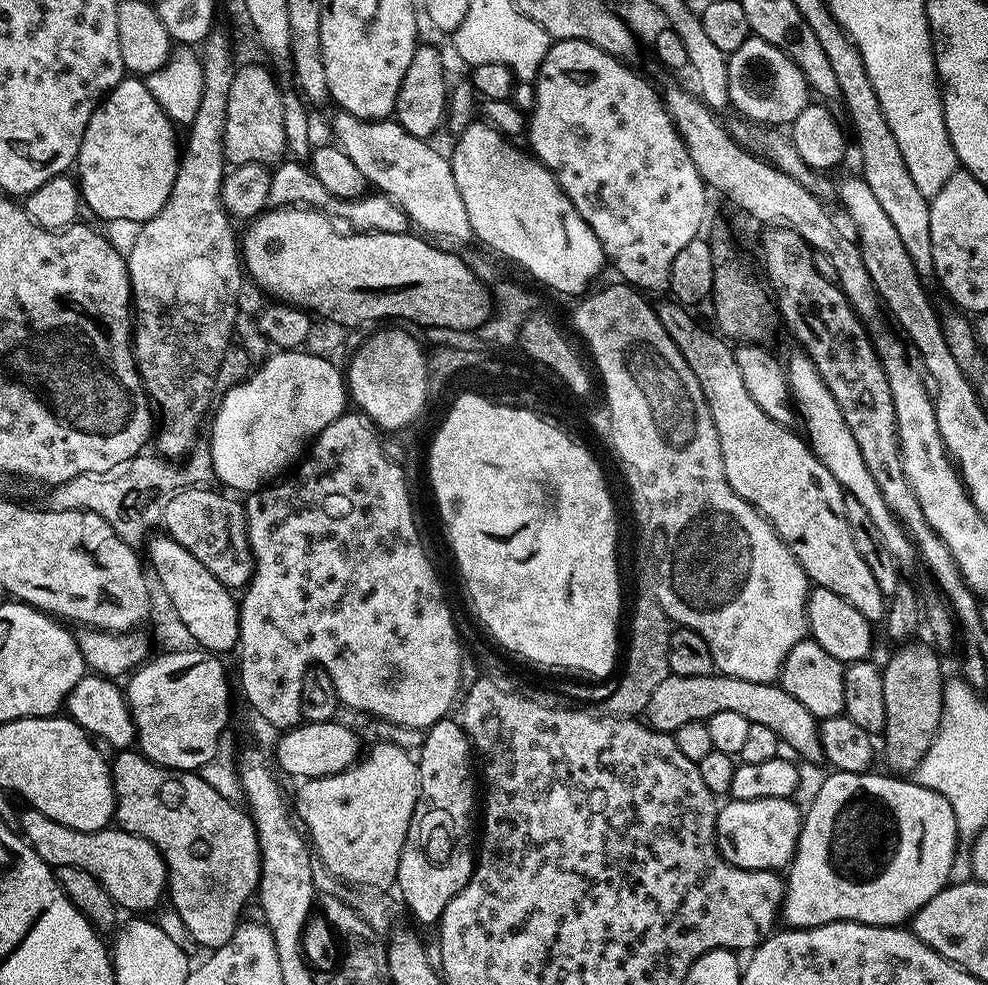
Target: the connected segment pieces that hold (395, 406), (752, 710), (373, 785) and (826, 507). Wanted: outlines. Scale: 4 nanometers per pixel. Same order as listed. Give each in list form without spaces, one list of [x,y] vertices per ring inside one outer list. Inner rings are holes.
[[[388,328],[386,330],[373,331],[369,337],[360,346],[359,350],[354,352],[349,359],[350,368],[346,370],[346,384],[349,395],[362,408],[360,409],[379,429],[386,429],[386,432],[396,432],[412,423],[422,412],[426,398],[430,395],[428,387],[428,365],[426,354],[423,354],[418,341],[419,339],[408,333],[406,329]]]
[[[711,672],[709,676],[686,678],[669,674],[662,683],[654,689],[646,709],[647,723],[660,732],[676,733],[686,722],[707,722],[714,714],[722,710],[731,710],[733,714],[742,714],[750,723],[766,726],[774,730],[781,745],[789,753],[795,754],[801,761],[808,764],[825,763],[822,742],[820,741],[820,725],[814,714],[794,698],[794,694],[786,694],[779,683],[750,682],[746,678],[725,676],[723,672]]]
[[[376,742],[367,752],[338,774],[305,779],[296,792],[294,816],[306,832],[308,827],[311,847],[329,875],[356,884],[352,886],[388,890],[396,882],[402,846],[420,793],[420,774],[407,748]]]
[[[669,301],[655,305],[656,317],[678,346],[686,366],[694,370],[698,386],[702,386],[714,418],[726,482],[767,518],[815,587],[825,587],[840,595],[869,621],[883,621],[886,597],[878,590],[870,566],[866,566],[862,554],[858,554],[858,546],[854,546],[844,513],[846,493],[834,474],[818,462],[811,448],[792,433],[791,427],[771,420],[762,406],[750,398],[738,370],[735,349],[715,331],[712,333],[698,325],[682,304]]]

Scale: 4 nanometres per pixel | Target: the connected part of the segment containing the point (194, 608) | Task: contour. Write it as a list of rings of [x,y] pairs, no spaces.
[[[166,534],[159,535],[153,535],[147,541],[146,549],[148,548],[149,560],[147,563],[150,568],[150,563],[152,563],[152,568],[156,571],[155,579],[160,582],[167,596],[174,602],[174,607],[178,610],[179,617],[182,618],[185,633],[193,641],[196,639],[201,649],[213,654],[225,654],[224,652],[230,651],[231,648],[233,651],[240,638],[240,610],[237,597],[222,582],[218,582],[218,578],[214,578],[214,574],[210,574],[210,570],[206,570],[206,566],[202,566],[202,562],[198,562],[194,554],[190,554],[190,550],[178,546],[178,542],[174,542]]]

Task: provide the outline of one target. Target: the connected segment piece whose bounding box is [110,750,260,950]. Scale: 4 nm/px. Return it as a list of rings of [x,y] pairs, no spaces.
[[[120,750],[115,753],[116,757],[111,757],[110,767],[112,770],[112,785],[116,795],[116,815],[115,823],[123,832],[129,832],[135,836],[141,836],[150,841],[164,856],[164,864],[168,868],[168,887],[166,896],[170,902],[170,908],[182,918],[183,925],[190,930],[191,937],[198,943],[199,947],[204,950],[215,950],[226,946],[230,938],[234,938],[238,925],[241,923],[240,911],[244,908],[244,903],[248,899],[257,895],[260,887],[260,847],[258,846],[258,834],[256,828],[252,825],[252,817],[243,807],[231,804],[218,789],[212,784],[207,784],[195,771],[180,772],[177,768],[164,768],[161,764],[156,764],[153,760],[148,760],[139,751]]]

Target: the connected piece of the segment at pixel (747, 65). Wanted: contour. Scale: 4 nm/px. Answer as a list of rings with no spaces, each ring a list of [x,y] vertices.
[[[749,35],[738,50],[728,56],[729,102],[748,120],[760,126],[791,126],[810,103],[810,89],[802,70],[778,46]]]

